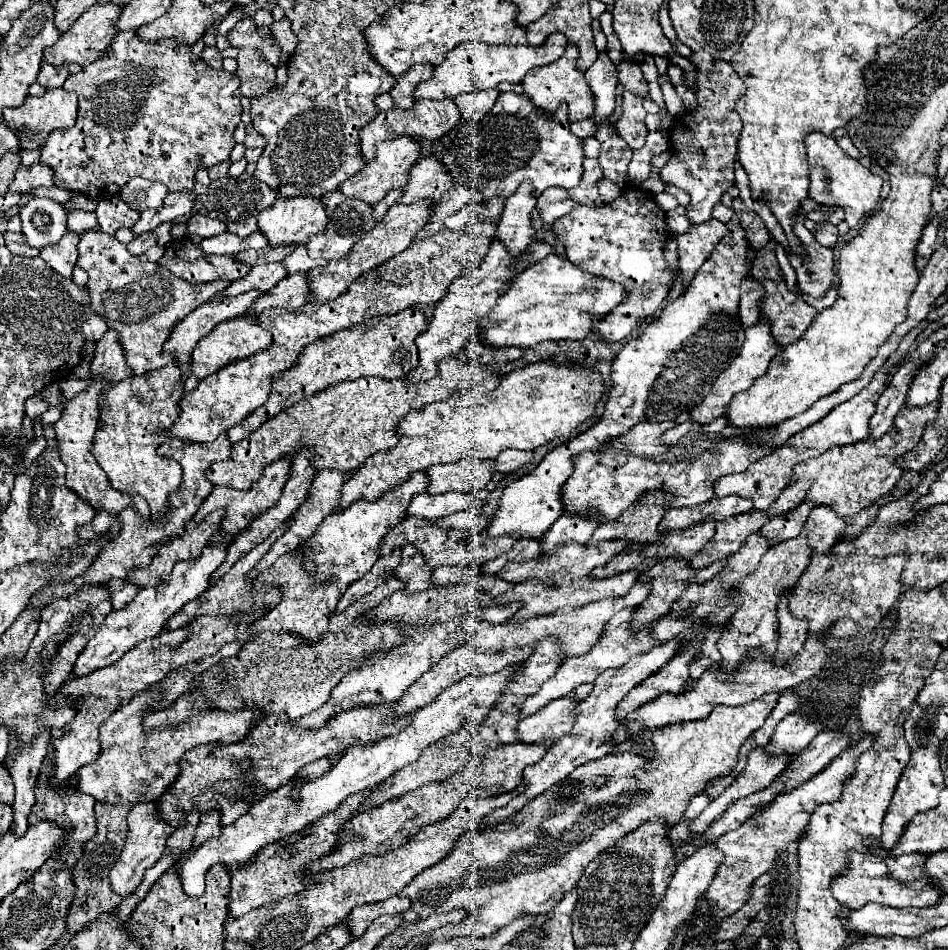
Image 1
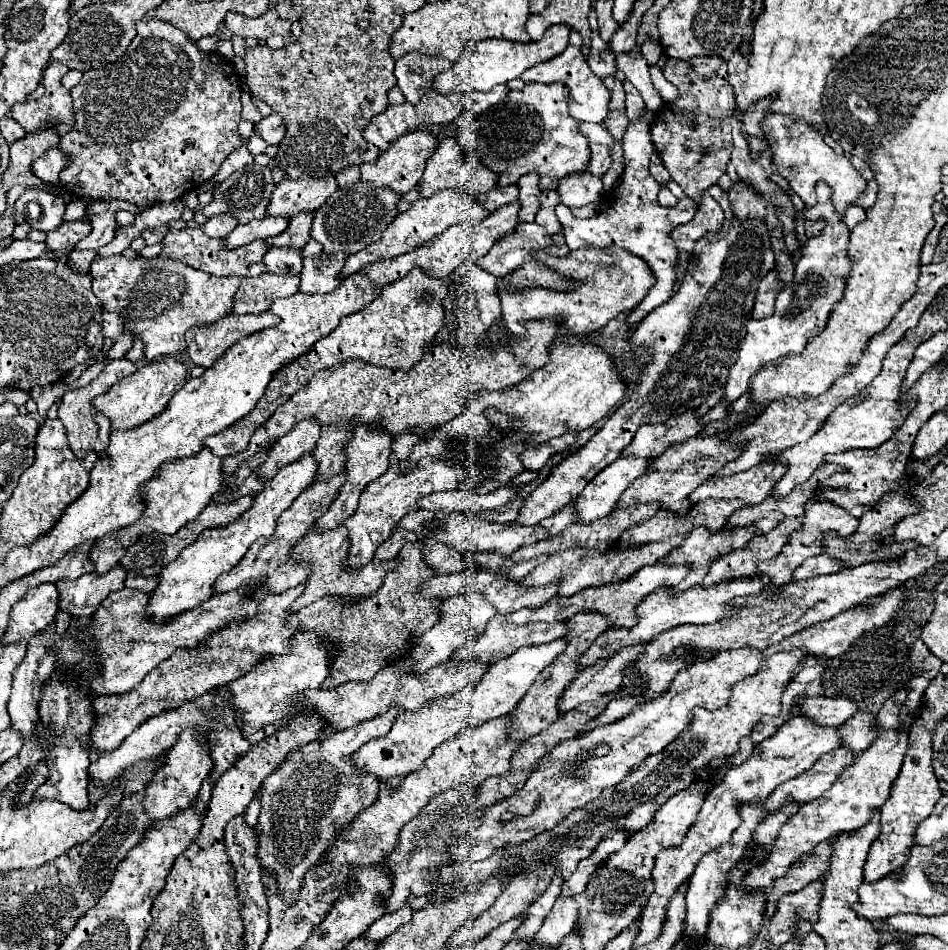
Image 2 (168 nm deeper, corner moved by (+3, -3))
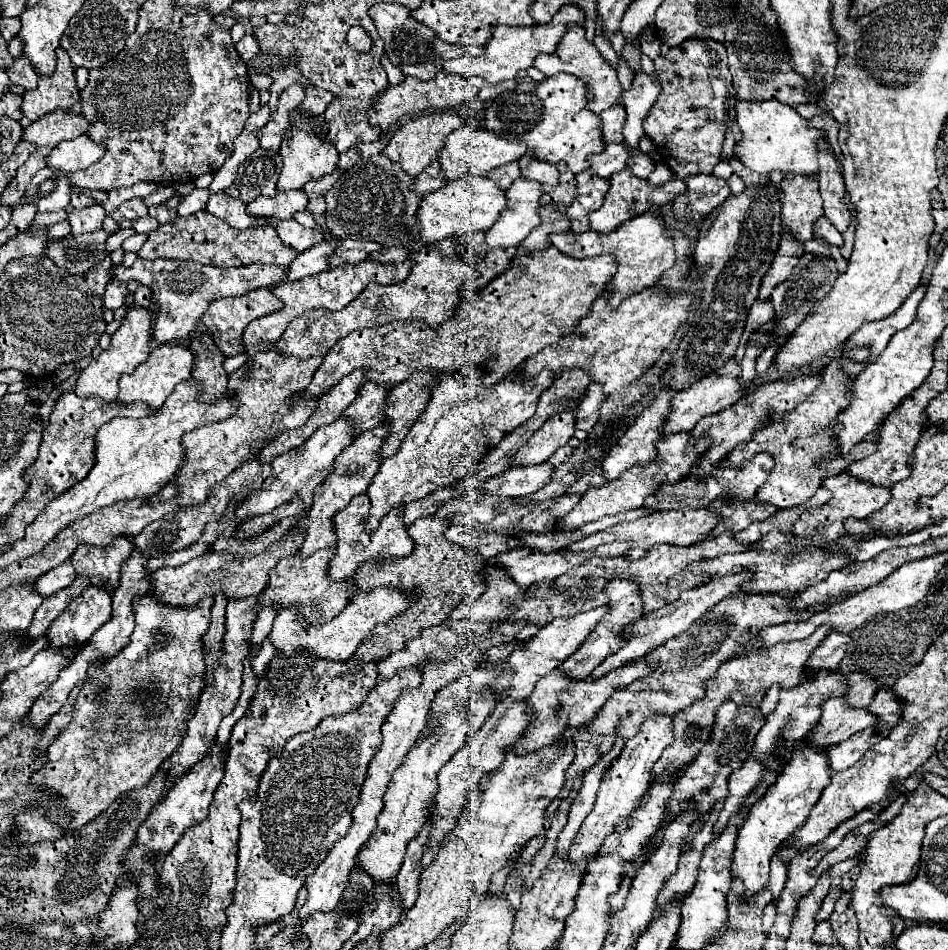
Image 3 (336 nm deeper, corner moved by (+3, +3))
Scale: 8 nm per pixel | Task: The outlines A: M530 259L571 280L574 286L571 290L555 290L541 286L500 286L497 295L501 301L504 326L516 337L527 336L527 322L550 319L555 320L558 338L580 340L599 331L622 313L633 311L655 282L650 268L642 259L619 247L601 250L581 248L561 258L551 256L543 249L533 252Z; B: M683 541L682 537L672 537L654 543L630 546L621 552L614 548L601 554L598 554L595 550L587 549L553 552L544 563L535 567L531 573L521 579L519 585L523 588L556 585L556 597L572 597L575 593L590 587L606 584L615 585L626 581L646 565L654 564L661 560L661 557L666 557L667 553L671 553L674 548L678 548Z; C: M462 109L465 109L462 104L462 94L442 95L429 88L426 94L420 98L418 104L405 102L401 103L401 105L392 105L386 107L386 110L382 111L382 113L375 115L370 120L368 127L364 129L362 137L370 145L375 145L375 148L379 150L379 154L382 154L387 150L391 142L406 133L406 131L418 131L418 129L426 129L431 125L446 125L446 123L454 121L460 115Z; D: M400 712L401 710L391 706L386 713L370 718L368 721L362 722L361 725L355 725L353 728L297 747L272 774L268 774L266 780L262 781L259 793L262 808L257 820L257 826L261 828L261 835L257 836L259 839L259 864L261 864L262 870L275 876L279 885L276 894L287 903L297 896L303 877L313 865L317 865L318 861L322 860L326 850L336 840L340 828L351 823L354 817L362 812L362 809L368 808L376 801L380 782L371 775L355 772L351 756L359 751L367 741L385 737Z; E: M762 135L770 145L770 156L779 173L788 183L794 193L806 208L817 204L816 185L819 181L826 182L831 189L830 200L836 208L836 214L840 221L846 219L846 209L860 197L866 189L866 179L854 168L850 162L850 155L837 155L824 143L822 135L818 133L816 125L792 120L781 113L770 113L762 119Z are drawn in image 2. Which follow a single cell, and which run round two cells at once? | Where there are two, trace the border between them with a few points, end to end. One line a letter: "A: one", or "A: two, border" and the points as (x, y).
A: one
B: one
C: one
D: one
E: one

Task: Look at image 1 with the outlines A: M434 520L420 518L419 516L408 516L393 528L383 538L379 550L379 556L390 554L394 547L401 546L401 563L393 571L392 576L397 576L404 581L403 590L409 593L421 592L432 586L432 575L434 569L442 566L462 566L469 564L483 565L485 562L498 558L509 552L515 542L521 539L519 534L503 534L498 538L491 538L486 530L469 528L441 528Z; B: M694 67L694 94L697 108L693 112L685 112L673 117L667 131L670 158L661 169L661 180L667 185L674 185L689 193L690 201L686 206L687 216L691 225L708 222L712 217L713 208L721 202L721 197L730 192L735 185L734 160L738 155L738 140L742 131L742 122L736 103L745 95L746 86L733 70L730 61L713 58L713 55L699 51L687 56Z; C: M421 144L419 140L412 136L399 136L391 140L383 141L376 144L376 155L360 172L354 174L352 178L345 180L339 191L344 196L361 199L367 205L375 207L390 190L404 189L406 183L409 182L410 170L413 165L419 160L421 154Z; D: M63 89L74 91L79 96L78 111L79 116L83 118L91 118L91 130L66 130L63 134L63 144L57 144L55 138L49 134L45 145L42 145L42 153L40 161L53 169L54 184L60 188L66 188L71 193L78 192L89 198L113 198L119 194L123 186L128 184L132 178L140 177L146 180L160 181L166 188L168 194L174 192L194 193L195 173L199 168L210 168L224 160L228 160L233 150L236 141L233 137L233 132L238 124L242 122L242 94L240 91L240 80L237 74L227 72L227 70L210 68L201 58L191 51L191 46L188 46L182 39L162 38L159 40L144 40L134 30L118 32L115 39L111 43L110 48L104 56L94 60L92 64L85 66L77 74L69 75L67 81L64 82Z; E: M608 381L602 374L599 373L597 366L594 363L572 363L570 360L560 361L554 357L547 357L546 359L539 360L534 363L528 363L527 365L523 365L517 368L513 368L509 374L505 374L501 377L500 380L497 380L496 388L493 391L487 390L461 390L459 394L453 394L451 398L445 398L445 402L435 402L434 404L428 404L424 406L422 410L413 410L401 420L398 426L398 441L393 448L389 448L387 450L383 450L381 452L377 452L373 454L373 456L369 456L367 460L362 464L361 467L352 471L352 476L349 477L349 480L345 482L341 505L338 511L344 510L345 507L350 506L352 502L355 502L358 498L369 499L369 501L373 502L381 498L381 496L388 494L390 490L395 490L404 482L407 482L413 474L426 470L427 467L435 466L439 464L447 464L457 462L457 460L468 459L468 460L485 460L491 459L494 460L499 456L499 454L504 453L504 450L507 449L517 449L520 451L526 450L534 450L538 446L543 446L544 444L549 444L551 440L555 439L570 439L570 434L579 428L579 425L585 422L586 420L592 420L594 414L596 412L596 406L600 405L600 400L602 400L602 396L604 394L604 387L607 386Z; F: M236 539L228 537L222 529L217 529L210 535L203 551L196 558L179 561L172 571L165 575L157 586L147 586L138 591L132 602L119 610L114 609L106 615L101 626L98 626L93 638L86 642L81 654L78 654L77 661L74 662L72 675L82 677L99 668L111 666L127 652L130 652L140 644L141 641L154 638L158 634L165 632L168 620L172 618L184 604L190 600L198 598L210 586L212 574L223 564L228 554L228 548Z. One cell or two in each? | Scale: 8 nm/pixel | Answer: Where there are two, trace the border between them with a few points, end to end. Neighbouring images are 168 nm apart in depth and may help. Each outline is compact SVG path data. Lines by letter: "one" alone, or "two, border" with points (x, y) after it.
A: two, border (402, 547), (409, 543), (413, 544), (425, 556), (426, 562), (433, 569)
B: one
C: one
D: one
E: one
F: one

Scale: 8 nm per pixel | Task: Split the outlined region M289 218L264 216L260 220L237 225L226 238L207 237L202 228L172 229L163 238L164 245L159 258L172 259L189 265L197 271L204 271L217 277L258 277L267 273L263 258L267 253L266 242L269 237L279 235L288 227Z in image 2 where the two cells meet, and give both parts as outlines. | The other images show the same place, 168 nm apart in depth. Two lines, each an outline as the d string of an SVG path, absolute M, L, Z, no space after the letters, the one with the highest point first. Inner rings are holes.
M264 216L260 220L237 225L223 238L223 245L228 249L238 249L254 241L267 241L269 237L279 235L288 227L289 218Z
M202 228L172 229L163 238L164 245L159 258L172 259L189 265L197 271L204 271L217 277L258 277L267 273L263 258L267 253L266 242L254 241L238 249L228 249L223 245L223 239L207 237Z

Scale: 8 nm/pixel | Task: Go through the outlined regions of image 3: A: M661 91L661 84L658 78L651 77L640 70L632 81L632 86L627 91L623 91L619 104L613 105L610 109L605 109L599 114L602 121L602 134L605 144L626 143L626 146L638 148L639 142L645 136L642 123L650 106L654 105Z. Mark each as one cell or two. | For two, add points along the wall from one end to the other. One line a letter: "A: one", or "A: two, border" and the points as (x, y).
A: two, border (619, 104), (625, 109), (626, 113), (622, 130), (623, 141)

